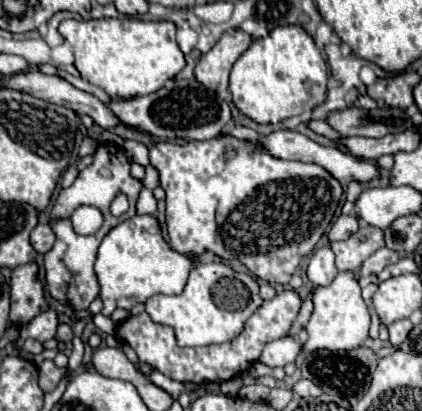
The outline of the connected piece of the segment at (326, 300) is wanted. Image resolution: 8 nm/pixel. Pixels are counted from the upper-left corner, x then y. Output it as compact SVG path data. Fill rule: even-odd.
M339 272L329 286L315 286L313 290L313 314L305 328L309 340L303 348L307 352L315 352L321 348L331 352L359 348L369 336L369 324L371 324L371 316L365 300L361 298L361 288L359 282L355 280L355 274Z

